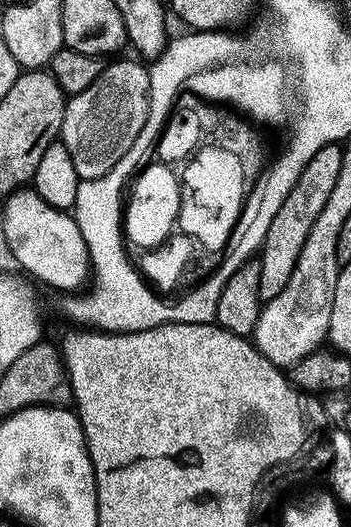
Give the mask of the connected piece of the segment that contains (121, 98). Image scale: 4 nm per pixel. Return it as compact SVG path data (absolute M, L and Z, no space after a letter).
M133 61L103 65L100 76L84 92L69 95L60 141L72 156L73 167L82 180L103 178L112 172L132 144L136 144L140 132L144 132L149 112L150 72L141 61Z

